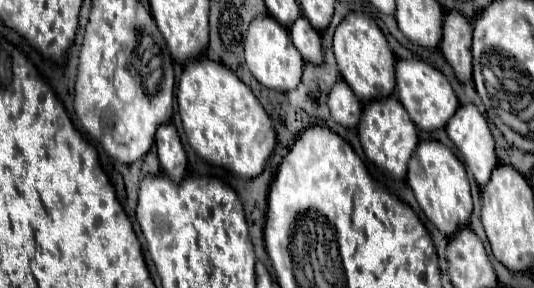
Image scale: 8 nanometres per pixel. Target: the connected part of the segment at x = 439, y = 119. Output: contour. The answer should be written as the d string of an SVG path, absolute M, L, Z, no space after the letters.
M397 60L395 72L397 72L397 98L409 112L413 124L425 132L443 128L459 108L459 100L447 78L423 60Z

